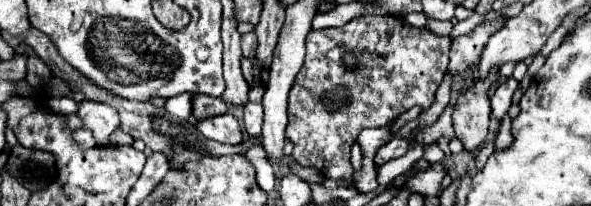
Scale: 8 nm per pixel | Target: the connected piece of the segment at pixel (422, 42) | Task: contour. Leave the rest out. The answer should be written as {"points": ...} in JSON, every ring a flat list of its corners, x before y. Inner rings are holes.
{"points":[[359,16,341,28,311,30,307,34,305,64,299,70,289,92,287,140,293,142,293,158,301,166,319,168,325,178,349,178,353,174,349,152,361,130,385,126,395,116,417,104,423,108,429,108,433,104,435,90,439,88,449,66,449,46,449,36,437,36,427,28,415,28,403,18,395,16],[345,52,357,54,355,68,343,68]]}

